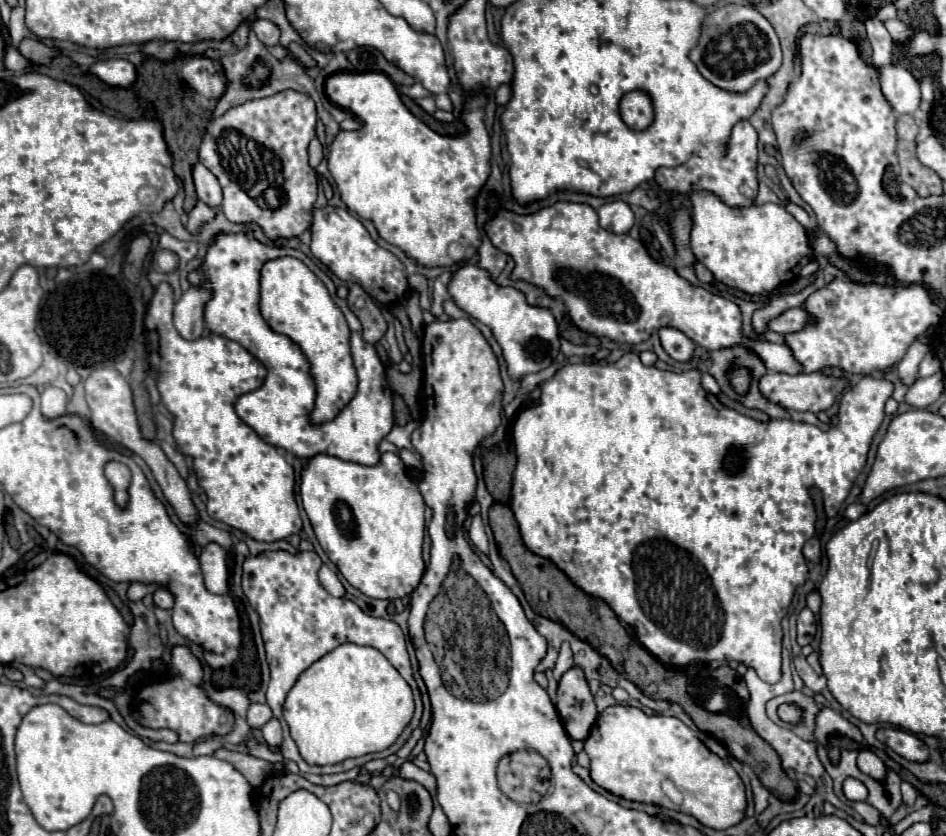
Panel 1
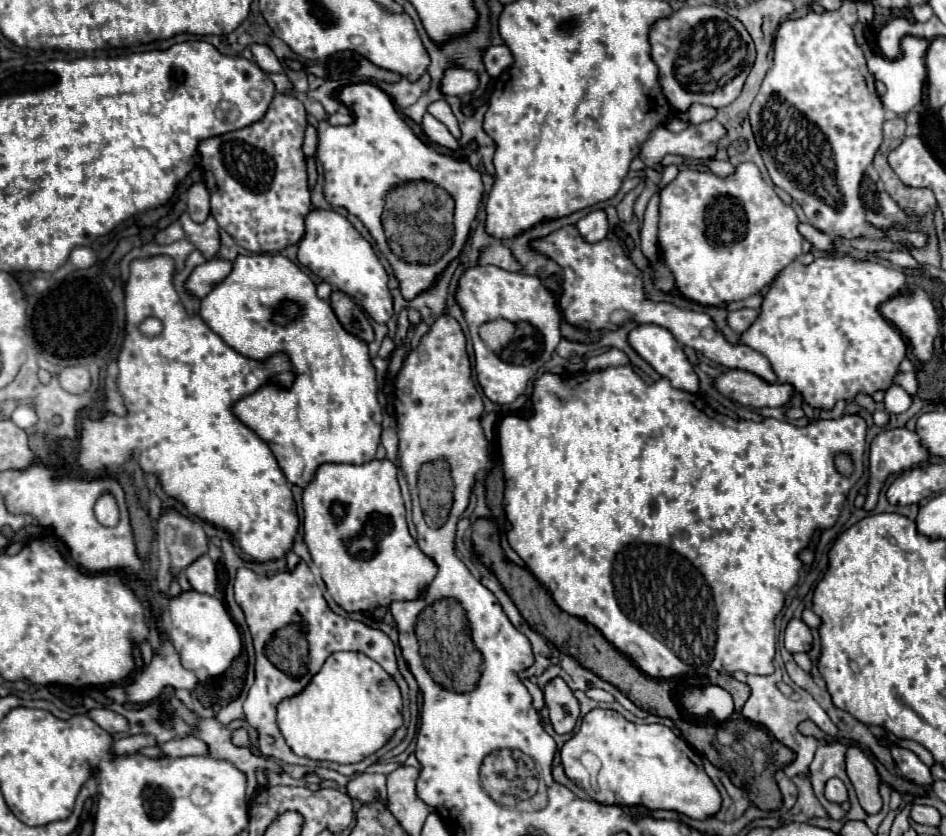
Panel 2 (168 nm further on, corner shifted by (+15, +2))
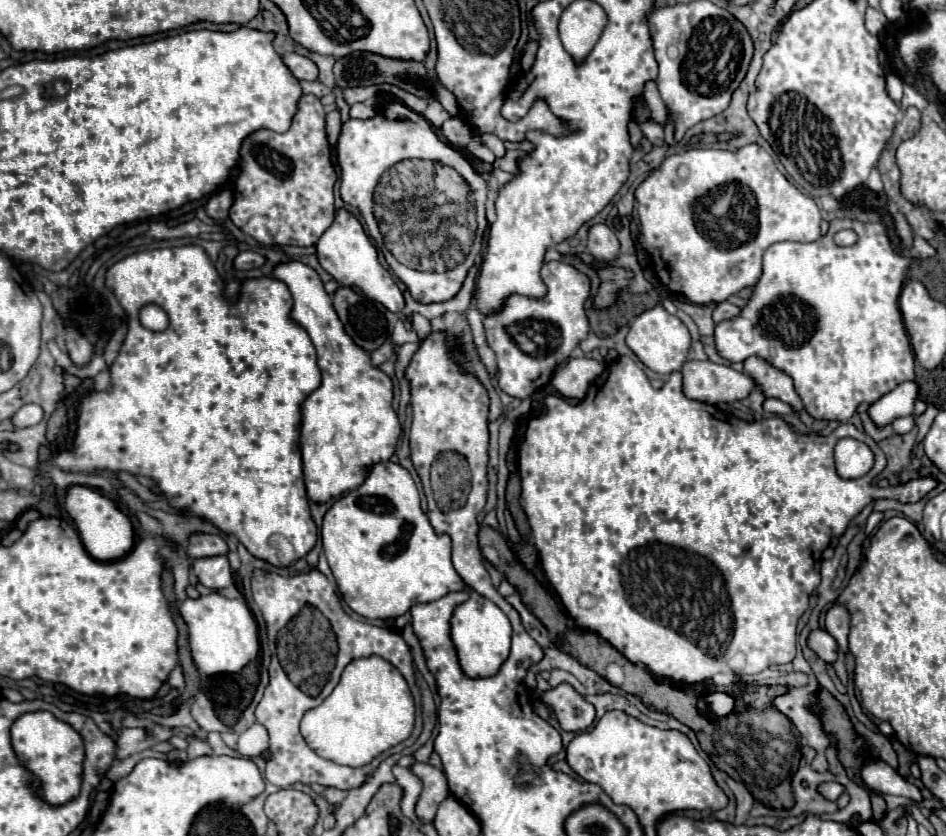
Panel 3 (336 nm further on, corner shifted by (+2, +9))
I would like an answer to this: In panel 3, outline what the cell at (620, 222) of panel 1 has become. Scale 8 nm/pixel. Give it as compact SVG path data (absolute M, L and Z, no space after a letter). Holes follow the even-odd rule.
M594 224L588 234L588 250L598 260L614 260L618 256L620 242L606 224Z

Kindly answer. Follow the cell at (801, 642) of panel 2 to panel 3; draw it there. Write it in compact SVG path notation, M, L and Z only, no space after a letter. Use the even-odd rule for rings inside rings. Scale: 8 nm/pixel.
M816 628L810 632L808 636L808 648L814 650L824 662L834 662L836 660L836 650L838 650L838 644L836 640L822 628Z

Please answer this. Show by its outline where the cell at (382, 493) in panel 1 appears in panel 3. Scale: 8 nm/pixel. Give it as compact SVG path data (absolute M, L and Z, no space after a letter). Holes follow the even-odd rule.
M392 460L378 462L368 468L362 486L342 494L324 514L322 546L330 570L336 578L344 602L364 618L398 618L408 612L412 604L432 602L448 592L470 590L470 586L456 574L450 560L450 538L434 534L426 514L420 508L420 498L410 472Z

